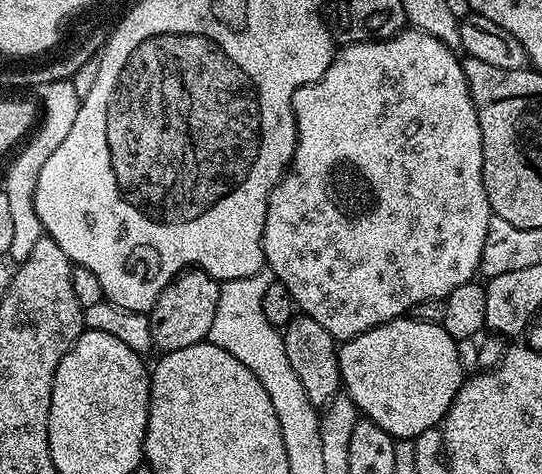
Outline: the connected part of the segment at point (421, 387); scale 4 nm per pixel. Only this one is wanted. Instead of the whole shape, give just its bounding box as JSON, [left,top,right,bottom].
[338,316,463,440]

